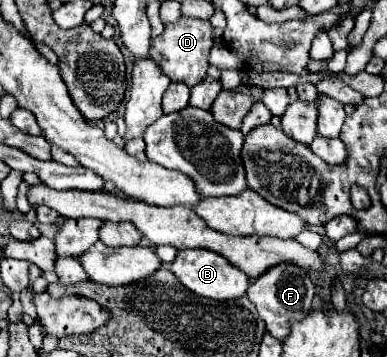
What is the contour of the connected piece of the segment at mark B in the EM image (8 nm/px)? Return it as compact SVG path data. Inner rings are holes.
M203 248L179 250L175 262L171 264L171 272L177 276L177 280L185 288L189 288L197 296L205 296L209 300L235 300L235 298L241 298L247 292L247 286L249 286L249 278L241 270L233 268L219 254L215 254L211 250L203 250Z

